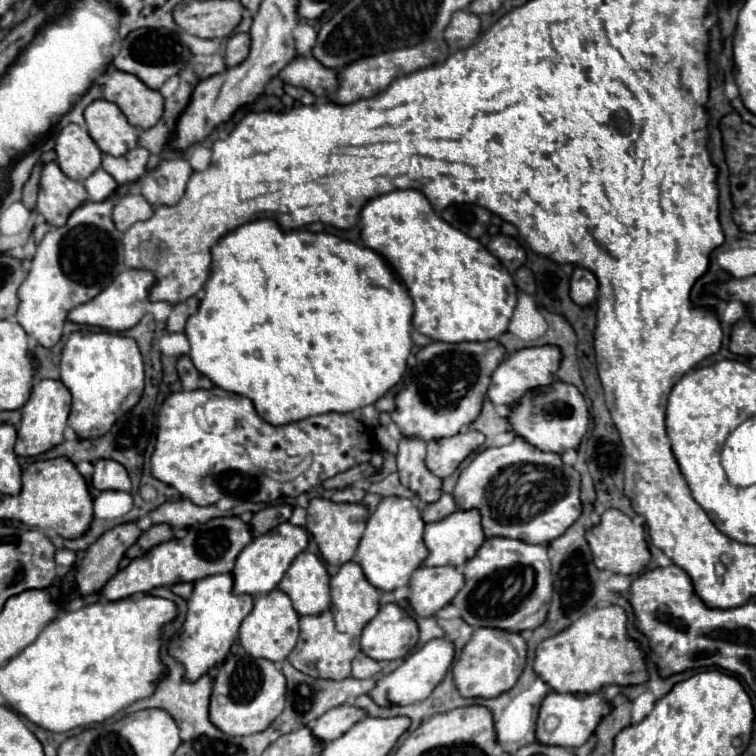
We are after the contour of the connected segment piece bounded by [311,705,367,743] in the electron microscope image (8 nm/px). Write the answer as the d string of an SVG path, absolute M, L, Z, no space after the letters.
M339 705L329 709L325 715L321 715L311 731L313 735L317 735L317 739L321 739L323 743L331 743L333 739L339 739L349 727L353 727L357 721L361 721L363 717L367 717L367 713L361 707L347 707L347 705Z

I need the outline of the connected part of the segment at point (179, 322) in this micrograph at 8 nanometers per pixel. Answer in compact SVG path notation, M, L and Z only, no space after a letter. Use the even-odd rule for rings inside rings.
M189 297L187 301L181 301L173 307L169 319L167 319L167 329L169 331L183 331L185 323L191 315L195 315L199 309L199 299L197 297Z

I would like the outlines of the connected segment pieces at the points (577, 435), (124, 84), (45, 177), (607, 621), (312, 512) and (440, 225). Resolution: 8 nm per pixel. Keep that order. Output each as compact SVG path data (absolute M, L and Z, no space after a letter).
M553 381L549 387L539 387L529 391L517 405L513 405L513 413L509 415L511 429L525 437L531 445L543 449L543 451L553 451L553 453L563 453L565 449L577 447L587 433L589 427L589 409L575 385L563 383L563 381Z
M113 71L111 79L103 85L103 97L117 103L133 127L153 127L165 109L165 99L159 91L149 89L135 75Z
M47 163L41 173L41 187L37 199L37 213L53 227L61 227L75 207L87 201L83 183L69 179L57 163Z
M619 605L595 609L559 635L537 647L535 673L557 693L597 693L605 685L639 685L649 681L647 657L627 633L627 613Z
M311 499L307 507L307 531L313 535L315 543L319 545L321 557L329 565L343 565L353 559L357 553L359 541L363 537L367 519L369 519L369 509L361 503L333 503L329 499Z
M417 189L391 191L371 199L361 209L361 239L363 243L383 255L393 271L405 281L411 299L415 303L413 327L437 341L461 343L461 341L489 341L507 331L509 319L513 315L513 305L517 301L517 287L509 271L501 261L487 251L477 239L467 237L453 225L449 225L441 215L437 215L427 201L427 197Z

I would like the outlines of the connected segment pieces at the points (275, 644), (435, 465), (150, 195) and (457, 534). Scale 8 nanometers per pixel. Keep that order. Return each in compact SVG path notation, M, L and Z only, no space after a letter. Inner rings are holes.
M281 589L257 595L253 611L243 619L239 627L241 647L253 657L263 657L267 661L283 661L297 645L297 639L299 639L299 615L293 609L291 599Z
M475 429L459 431L453 437L447 439L433 439L427 443L427 467L437 477L449 477L461 461L481 447L485 441L485 435Z
M173 157L163 159L155 169L151 169L141 179L141 193L153 207L177 205L185 193L187 181L191 179L193 169L187 159Z
M457 509L449 517L437 521L437 523L429 523L425 527L423 541L429 549L429 557L425 559L427 567L439 567L439 565L463 567L465 561L469 561L481 549L481 543L485 541L485 533L481 527L481 513L477 509L467 509L467 511Z

